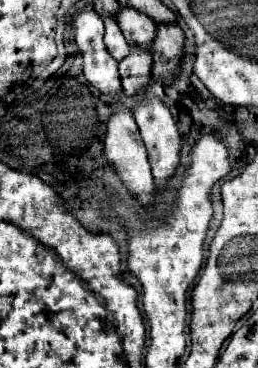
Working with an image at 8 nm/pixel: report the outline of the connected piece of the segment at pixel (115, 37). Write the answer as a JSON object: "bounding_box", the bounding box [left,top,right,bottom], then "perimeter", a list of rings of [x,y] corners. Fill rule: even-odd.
{"bounding_box":[105,17,129,61],"perimeter":[[[105,17],[105,45],[111,51],[111,57],[115,57],[115,61],[121,61],[121,57],[125,57],[125,53],[129,49],[127,41],[113,17]]]}

